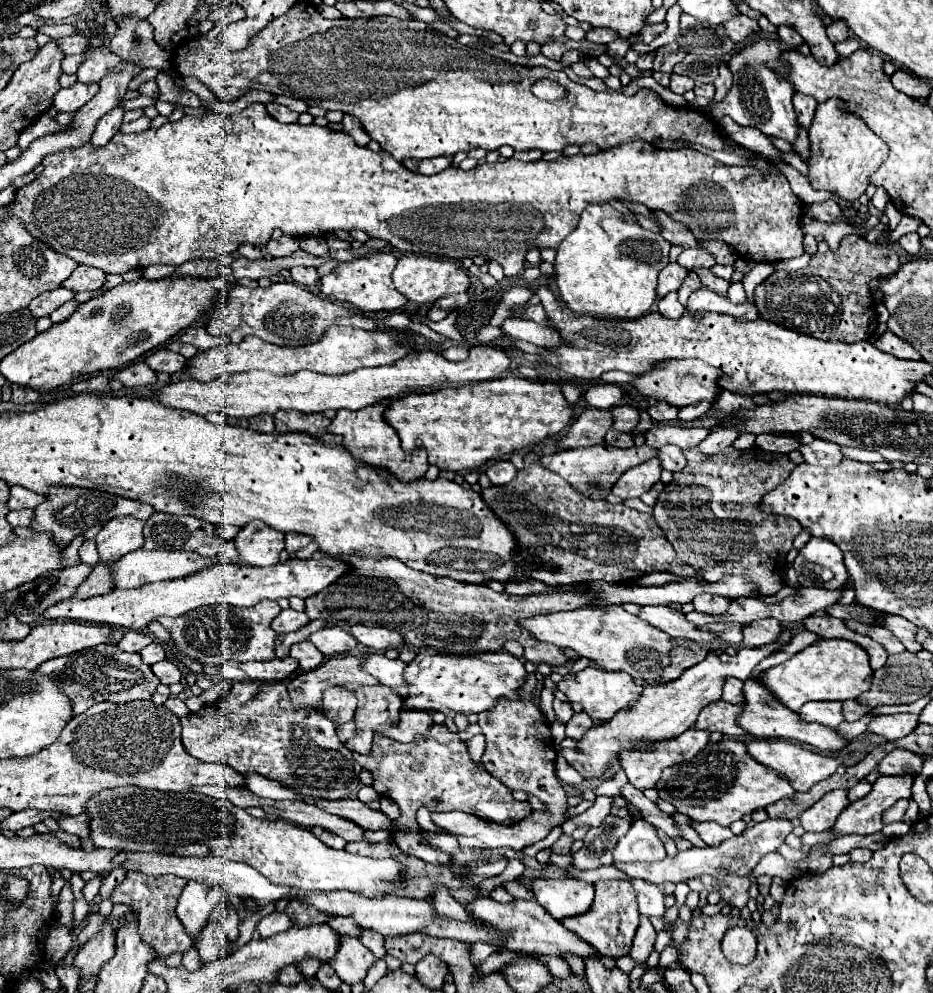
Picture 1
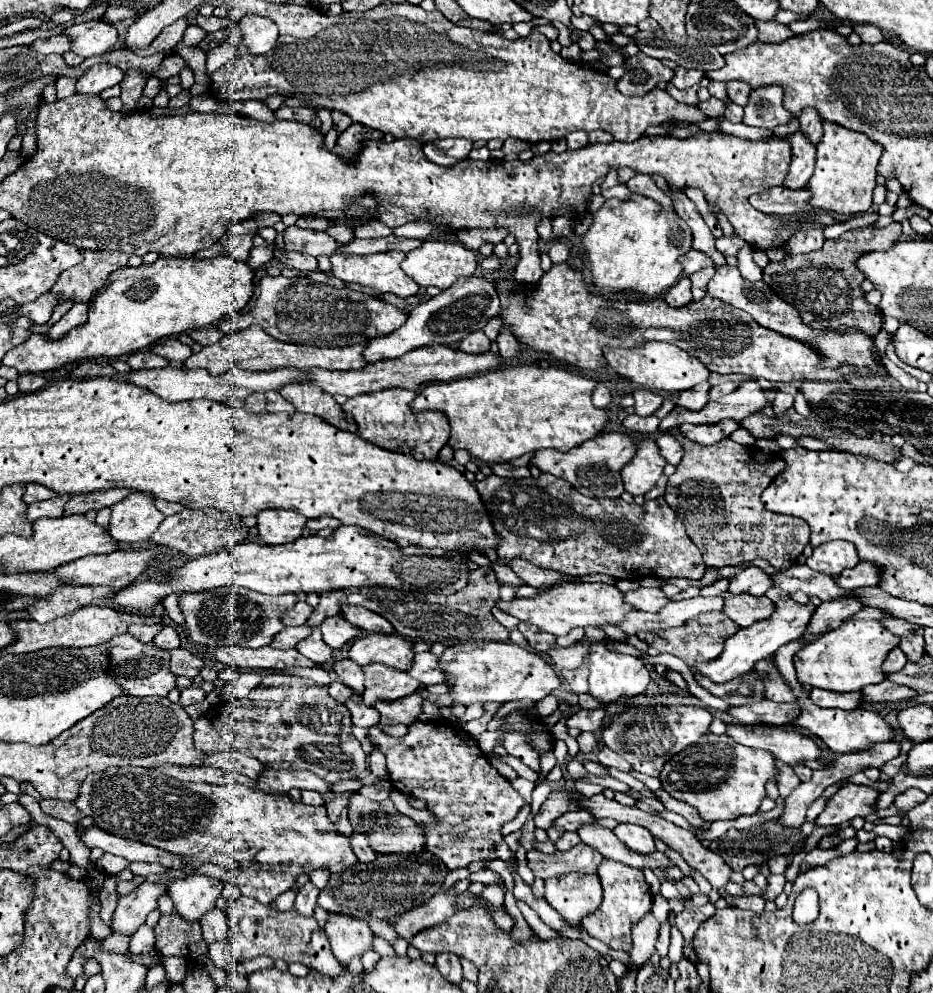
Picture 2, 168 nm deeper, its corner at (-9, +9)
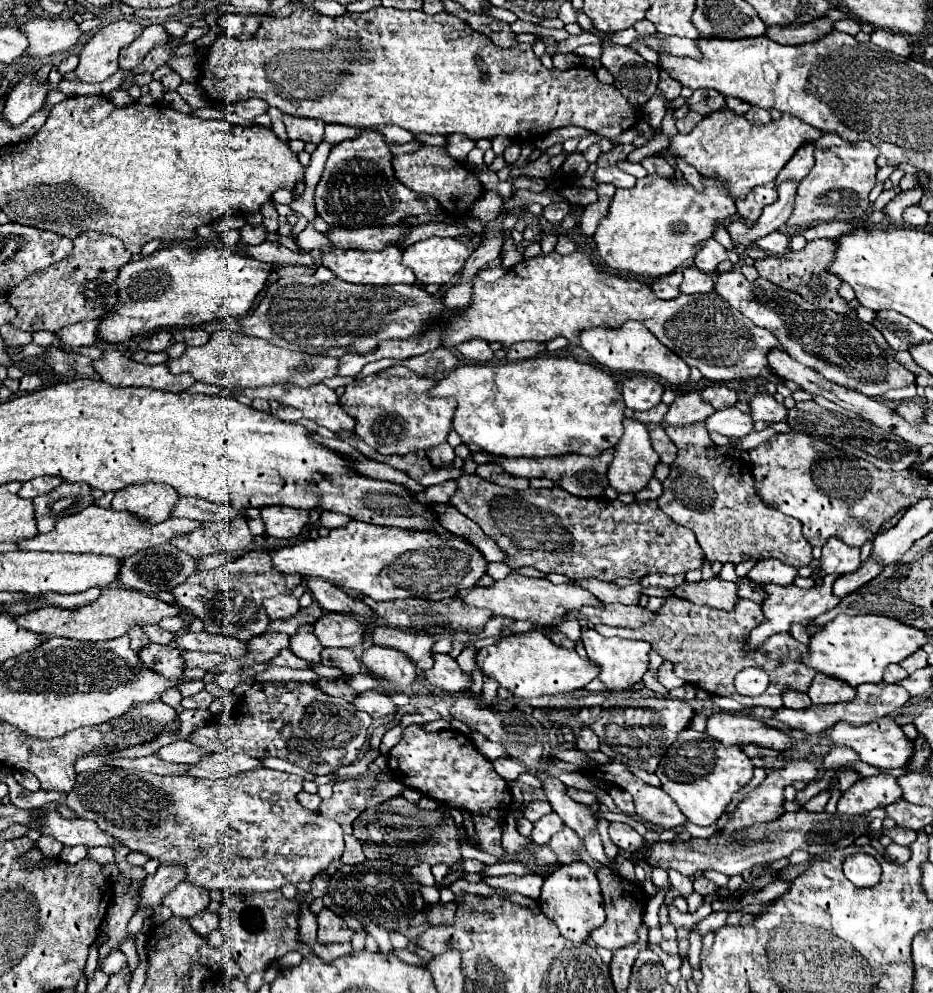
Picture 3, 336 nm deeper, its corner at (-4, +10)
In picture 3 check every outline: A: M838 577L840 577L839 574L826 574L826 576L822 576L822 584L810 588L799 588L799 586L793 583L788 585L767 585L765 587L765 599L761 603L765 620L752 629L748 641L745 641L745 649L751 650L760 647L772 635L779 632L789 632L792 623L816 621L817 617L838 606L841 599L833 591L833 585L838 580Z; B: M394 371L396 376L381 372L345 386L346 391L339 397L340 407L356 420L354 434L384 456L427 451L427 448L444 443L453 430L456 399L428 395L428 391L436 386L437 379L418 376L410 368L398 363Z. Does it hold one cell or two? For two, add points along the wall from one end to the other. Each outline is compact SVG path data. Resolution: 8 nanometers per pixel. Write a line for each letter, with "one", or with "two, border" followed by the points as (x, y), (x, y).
A: one
B: one

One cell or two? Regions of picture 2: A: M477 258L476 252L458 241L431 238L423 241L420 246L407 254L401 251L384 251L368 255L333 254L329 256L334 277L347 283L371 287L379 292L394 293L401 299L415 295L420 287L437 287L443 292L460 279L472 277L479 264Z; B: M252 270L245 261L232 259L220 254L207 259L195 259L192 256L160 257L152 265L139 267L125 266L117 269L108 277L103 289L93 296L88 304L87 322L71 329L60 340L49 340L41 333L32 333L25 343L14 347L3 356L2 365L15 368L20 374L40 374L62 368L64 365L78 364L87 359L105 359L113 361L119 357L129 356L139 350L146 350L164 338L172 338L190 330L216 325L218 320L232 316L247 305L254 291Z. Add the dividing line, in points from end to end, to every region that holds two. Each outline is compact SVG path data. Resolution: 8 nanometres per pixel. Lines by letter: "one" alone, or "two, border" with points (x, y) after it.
A: two, border (406, 254), (399, 265), (400, 268), (420, 286)
B: one

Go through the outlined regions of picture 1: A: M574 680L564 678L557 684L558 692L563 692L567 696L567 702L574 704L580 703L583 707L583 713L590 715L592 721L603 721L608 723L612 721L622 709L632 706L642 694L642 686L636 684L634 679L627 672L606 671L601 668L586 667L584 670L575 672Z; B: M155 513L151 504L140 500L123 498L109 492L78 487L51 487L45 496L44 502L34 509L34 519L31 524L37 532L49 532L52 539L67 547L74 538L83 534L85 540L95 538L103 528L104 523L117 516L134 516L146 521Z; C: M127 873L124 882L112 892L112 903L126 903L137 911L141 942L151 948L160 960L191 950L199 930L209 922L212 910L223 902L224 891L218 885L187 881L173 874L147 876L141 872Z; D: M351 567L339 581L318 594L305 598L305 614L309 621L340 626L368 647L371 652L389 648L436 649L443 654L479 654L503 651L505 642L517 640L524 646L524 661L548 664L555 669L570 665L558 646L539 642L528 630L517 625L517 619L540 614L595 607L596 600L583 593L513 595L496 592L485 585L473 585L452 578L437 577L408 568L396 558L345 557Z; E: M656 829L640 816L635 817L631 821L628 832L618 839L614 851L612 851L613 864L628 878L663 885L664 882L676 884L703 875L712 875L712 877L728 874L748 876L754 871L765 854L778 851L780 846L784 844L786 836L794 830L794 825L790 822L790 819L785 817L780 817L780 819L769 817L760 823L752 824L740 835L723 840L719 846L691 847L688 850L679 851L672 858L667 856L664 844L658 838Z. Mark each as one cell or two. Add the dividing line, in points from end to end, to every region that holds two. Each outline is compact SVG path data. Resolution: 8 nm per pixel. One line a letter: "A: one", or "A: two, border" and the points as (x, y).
A: one
B: one
C: two, border (187, 881), (177, 898), (174, 912), (183, 929), (194, 939)
D: two, border (349, 630), (355, 623), (369, 627), (385, 626), (400, 636), (404, 646)
E: two, border (666, 857), (649, 862), (613, 861)

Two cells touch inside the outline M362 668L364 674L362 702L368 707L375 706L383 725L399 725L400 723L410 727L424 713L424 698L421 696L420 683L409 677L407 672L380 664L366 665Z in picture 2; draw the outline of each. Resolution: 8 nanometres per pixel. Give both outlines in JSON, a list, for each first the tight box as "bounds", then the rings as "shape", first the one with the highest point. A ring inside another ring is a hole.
[{"bounds":[362,664,420,707],"shape":[[[380,664],[366,665],[362,668],[364,674],[362,702],[368,707],[376,705],[377,701],[396,701],[420,691],[419,681],[409,677],[405,671]]]},{"bounds":[377,692,423,727],"shape":[[[415,692],[408,696],[403,696],[396,701],[377,701],[377,709],[380,722],[383,725],[406,725],[410,727],[423,712],[423,700],[421,692]]]}]

